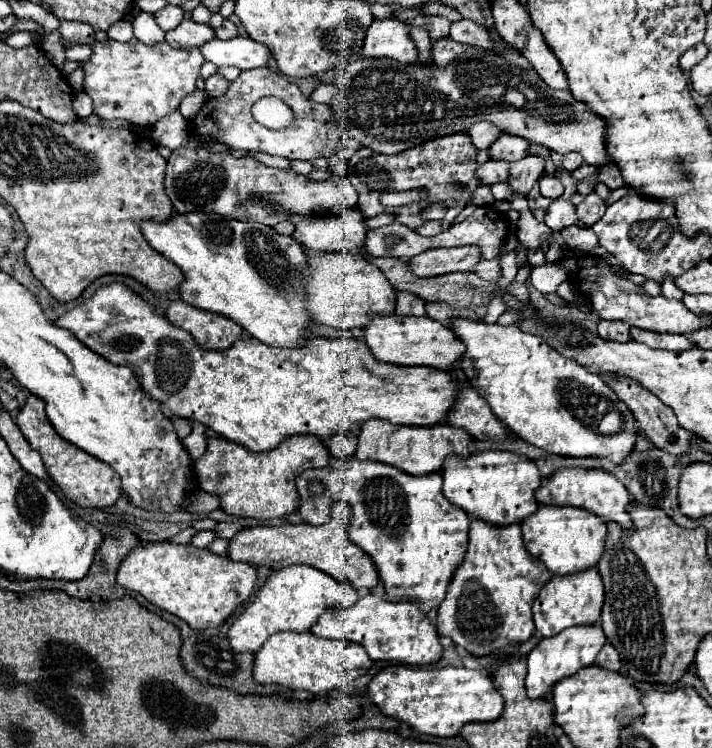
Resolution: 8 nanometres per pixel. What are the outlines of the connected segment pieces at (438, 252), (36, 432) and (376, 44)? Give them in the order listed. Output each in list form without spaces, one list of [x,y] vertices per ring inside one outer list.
[[[462,246],[454,250],[442,250],[442,248],[426,250],[416,258],[410,258],[408,266],[412,274],[418,278],[432,278],[456,270],[466,272],[478,262],[480,262],[478,250],[474,250],[474,246]]]
[[[30,394],[26,404],[24,404],[24,408],[20,408],[20,412],[18,412],[16,424],[18,424],[20,432],[24,434],[24,438],[30,442],[30,446],[40,452],[50,480],[64,492],[64,496],[68,500],[76,502],[78,506],[84,506],[84,508],[106,508],[106,506],[112,506],[122,494],[120,476],[108,464],[96,460],[94,456],[86,454],[84,450],[76,448],[74,444],[70,444],[62,436],[58,436],[54,426],[48,422],[44,406],[46,406],[44,400],[40,400],[38,396]]]
[[[396,16],[374,20],[368,26],[362,54],[368,58],[392,58],[398,62],[414,62],[418,58],[408,26]]]

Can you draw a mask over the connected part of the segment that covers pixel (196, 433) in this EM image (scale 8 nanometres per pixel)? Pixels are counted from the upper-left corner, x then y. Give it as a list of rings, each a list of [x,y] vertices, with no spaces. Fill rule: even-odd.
[[[190,420],[190,422],[192,422],[192,432],[182,440],[182,444],[188,450],[190,458],[196,460],[206,450],[206,426],[202,422],[198,422],[198,420]]]

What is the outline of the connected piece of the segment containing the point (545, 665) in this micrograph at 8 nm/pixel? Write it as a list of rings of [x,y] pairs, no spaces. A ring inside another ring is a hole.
[[[572,626],[570,630],[562,630],[558,638],[544,638],[528,656],[528,676],[526,676],[526,690],[530,698],[546,698],[550,696],[552,688],[576,674],[580,668],[592,666],[598,652],[606,644],[606,636],[600,626]]]

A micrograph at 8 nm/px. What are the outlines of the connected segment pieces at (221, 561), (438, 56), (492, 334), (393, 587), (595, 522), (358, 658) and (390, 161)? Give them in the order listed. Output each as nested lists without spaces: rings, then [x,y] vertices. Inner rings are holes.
[[[170,542],[140,544],[126,556],[118,568],[118,584],[142,594],[154,606],[182,618],[194,630],[220,626],[254,594],[258,572],[248,562],[232,562],[226,556],[210,554],[208,550],[190,544],[176,546]]]
[[[440,38],[432,46],[432,60],[434,60],[434,64],[438,68],[446,68],[458,54],[462,54],[466,50],[472,50],[472,46],[458,44],[458,42],[450,40],[450,38]]]
[[[460,318],[452,330],[466,344],[466,354],[458,360],[464,374],[474,380],[476,390],[488,400],[494,414],[516,436],[558,456],[608,458],[616,466],[626,462],[634,450],[638,428],[628,406],[616,398],[616,392],[600,376],[586,372],[574,360],[554,352],[544,338],[522,332],[516,324],[500,326]],[[616,406],[622,414],[622,430],[604,436],[598,432],[598,424]]]
[[[332,458],[326,468],[304,470],[296,486],[302,500],[298,512],[308,524],[326,524],[334,502],[348,502],[352,510],[350,540],[372,558],[390,598],[428,604],[428,608],[440,606],[456,568],[466,556],[470,526],[468,514],[446,502],[440,474],[410,478],[410,474],[382,466],[382,462]],[[312,482],[324,486],[320,496],[308,490]]]
[[[540,506],[536,514],[522,522],[526,550],[542,560],[556,576],[578,574],[598,566],[604,554],[606,532],[606,524],[600,518],[594,518],[590,512],[572,506]]]
[[[310,632],[306,634],[272,634],[266,640],[266,646],[256,654],[254,660],[254,680],[258,684],[280,684],[290,690],[308,690],[314,696],[319,696],[334,690],[344,688],[356,678],[364,676],[372,666],[366,650],[354,642],[346,640],[326,640],[318,638]]]
[[[450,134],[442,136],[424,144],[418,144],[402,154],[396,156],[384,156],[384,154],[374,154],[372,150],[360,148],[354,152],[348,164],[348,178],[352,186],[358,192],[358,208],[362,216],[376,216],[384,208],[380,204],[380,194],[382,192],[402,192],[402,190],[416,190],[416,188],[426,188],[430,194],[428,202],[442,200],[448,204],[448,212],[440,222],[424,222],[420,218],[420,206],[422,204],[412,204],[412,206],[400,206],[400,208],[388,208],[386,212],[394,214],[402,224],[408,224],[412,230],[416,230],[422,236],[436,236],[452,226],[452,220],[462,212],[462,208],[468,204],[472,190],[480,184],[474,178],[474,170],[478,168],[476,164],[476,150],[470,146],[470,136],[468,134]]]

